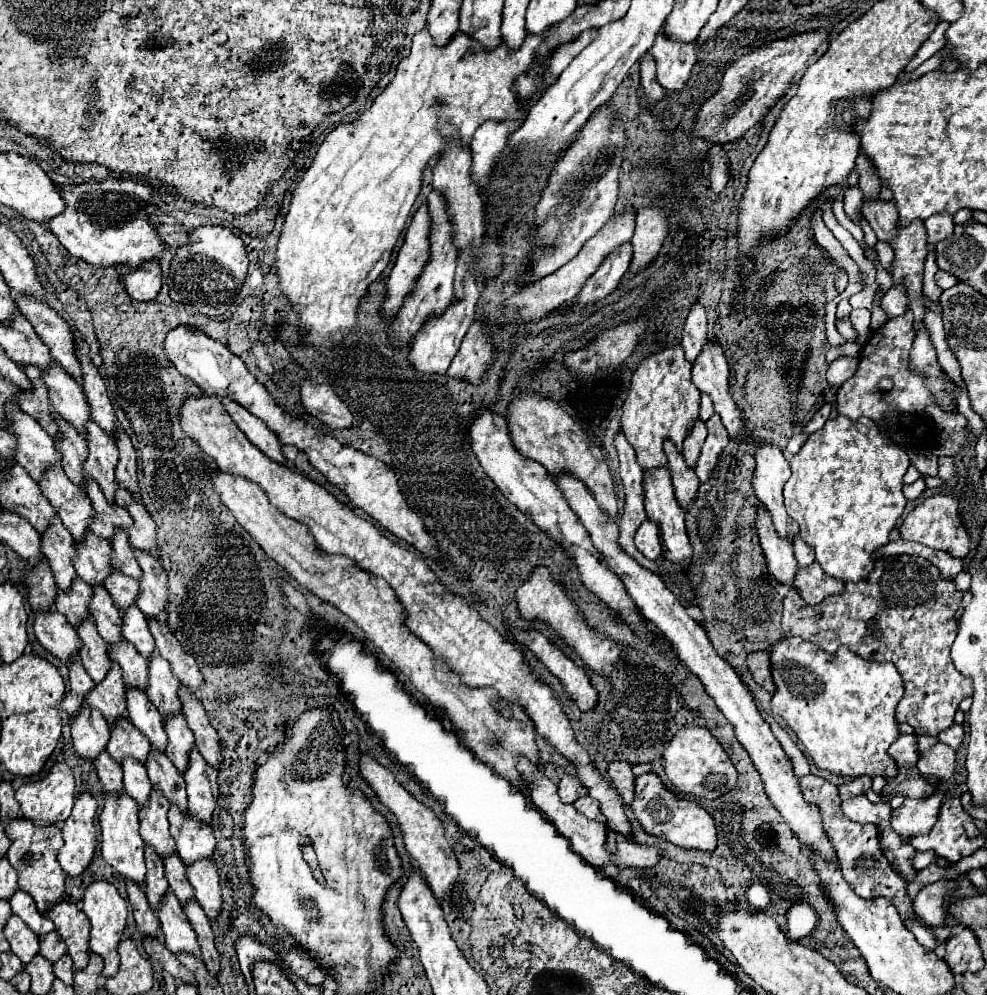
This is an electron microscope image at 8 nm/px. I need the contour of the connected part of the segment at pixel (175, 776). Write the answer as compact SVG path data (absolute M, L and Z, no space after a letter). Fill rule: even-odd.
M151 749L145 761L145 767L153 787L157 787L169 803L177 803L181 805L181 809L187 809L183 775L177 771L177 767L173 767L173 763L169 763L167 755L163 755L157 749Z

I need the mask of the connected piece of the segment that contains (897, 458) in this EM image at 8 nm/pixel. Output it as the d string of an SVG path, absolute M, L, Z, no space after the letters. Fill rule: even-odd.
M837 415L835 419L827 419L827 423L825 423L825 427L823 427L821 431L815 431L815 433L811 433L811 435L807 437L805 445L803 445L801 451L789 461L789 465L791 465L791 471L793 471L793 473L791 473L789 481L785 483L785 489L783 489L785 507L787 507L789 517L793 517L793 519L799 523L803 539L813 547L817 563L825 569L825 573L829 573L831 577L841 579L841 581L857 581L857 579L865 577L865 575L873 569L873 551L875 551L877 547L889 543L889 533L891 533L891 529L895 527L895 523L897 523L897 519L901 517L901 513L903 513L903 509L905 509L905 503L907 503L907 499L903 497L903 491L901 491L901 489L903 489L903 475L905 475L905 471L907 471L907 467L909 467L909 455L905 453L905 449L897 447L897 445L891 441L891 437L889 437L885 431L881 431L881 427L879 427L877 423L873 423L871 419L865 417L865 419L851 421L851 419L845 419L845 417Z

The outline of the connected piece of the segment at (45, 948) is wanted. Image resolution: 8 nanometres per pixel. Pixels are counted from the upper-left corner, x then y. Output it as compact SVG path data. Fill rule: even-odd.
M53 931L51 935L41 935L39 941L41 941L39 953L41 953L45 959L49 959L51 963L59 961L59 959L65 955L65 951L67 951L67 949L65 949L65 941L61 939L61 935L59 935L57 931Z

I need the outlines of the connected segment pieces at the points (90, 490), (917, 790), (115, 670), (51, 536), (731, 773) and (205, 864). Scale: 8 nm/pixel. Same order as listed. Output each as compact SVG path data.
M85 477L85 493L91 499L91 505L95 509L95 517L89 523L89 529L95 535L101 535L105 539L113 537L113 529L115 527L129 527L129 523L133 523L129 519L129 513L125 509L121 509L119 505L113 505L105 499L101 487L97 487L97 483L93 483L89 477Z
M899 735L893 747L889 747L889 757L897 763L897 775L887 779L887 785L881 789L883 799L891 799L893 795L905 797L921 797L929 793L929 785L921 779L917 771L917 737L915 735Z
M111 661L111 667L101 683L97 683L87 695L85 703L99 709L109 723L127 715L125 711L125 683L121 679L121 667Z
M53 517L51 525L41 533L41 553L51 565L55 583L59 591L67 591L69 583L75 575L73 571L73 555L75 555L75 541L69 531L63 527L61 519Z
M685 727L673 735L663 751L663 767L667 779L681 791L695 797L717 799L729 793L737 781L737 769L725 755L723 747L713 739L705 727Z
M199 859L191 863L187 867L187 879L207 917L217 917L221 909L221 885L213 859Z

